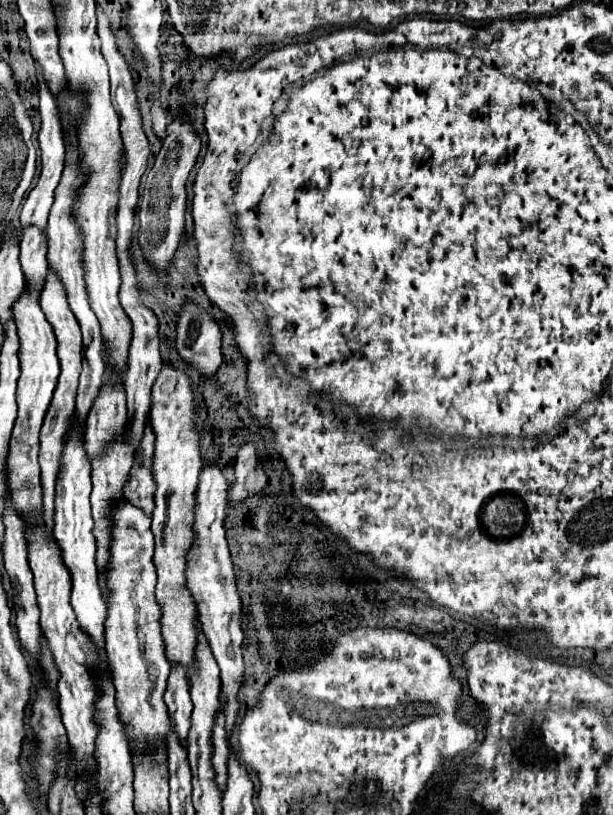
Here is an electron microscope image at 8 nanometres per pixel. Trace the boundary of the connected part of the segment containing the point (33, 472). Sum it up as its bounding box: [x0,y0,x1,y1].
[8,285,60,519]

